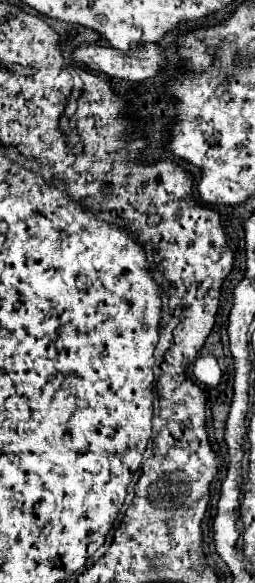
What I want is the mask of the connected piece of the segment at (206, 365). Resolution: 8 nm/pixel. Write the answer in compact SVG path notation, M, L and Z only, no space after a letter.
M212 354L198 356L194 362L194 376L204 386L218 386L220 378L222 378L222 370L218 366L216 356L212 356Z

